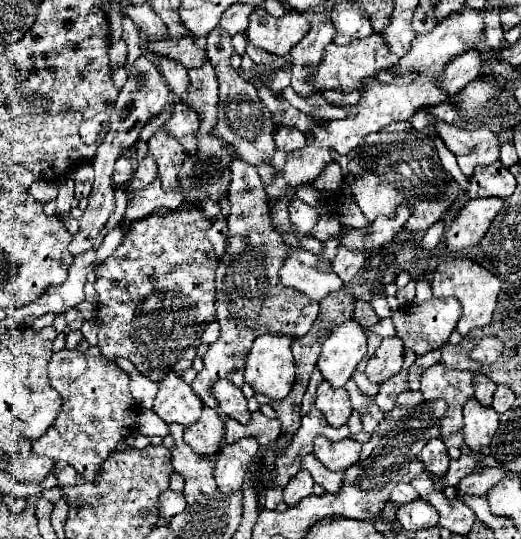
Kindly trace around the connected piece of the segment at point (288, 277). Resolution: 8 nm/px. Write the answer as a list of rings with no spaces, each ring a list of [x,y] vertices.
[[[306,250],[290,252],[288,262],[284,262],[280,270],[280,282],[308,294],[316,302],[332,292],[342,290],[344,286],[344,282],[332,272],[326,262],[320,262],[318,256]]]

